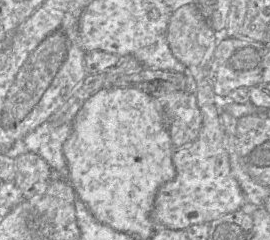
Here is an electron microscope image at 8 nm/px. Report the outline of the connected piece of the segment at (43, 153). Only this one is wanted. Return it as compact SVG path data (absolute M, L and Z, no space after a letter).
M46 121L22 140L26 151L42 157L61 178L69 182L68 165L63 154L63 144L72 132L72 123L52 125Z

